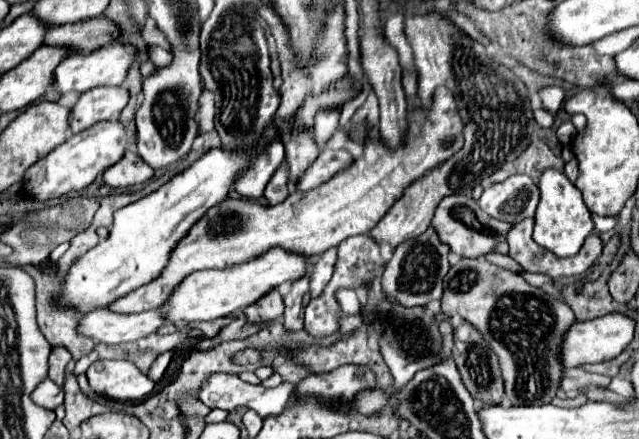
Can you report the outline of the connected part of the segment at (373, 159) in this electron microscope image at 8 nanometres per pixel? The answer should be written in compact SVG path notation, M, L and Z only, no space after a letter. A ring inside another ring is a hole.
M445 87L445 93L433 95L429 109L415 107L407 111L407 133L397 149L387 147L379 135L377 141L373 141L373 137L367 137L363 153L355 157L349 167L311 191L295 195L291 193L283 203L275 207L263 207L255 201L227 197L217 207L211 207L193 225L157 279L143 287L137 287L129 295L117 299L117 303L111 303L111 311L141 313L147 309L157 309L165 305L169 293L173 293L173 289L193 271L225 269L237 263L245 263L265 253L269 247L279 245L289 247L291 251L305 251L305 255L321 255L323 251L337 247L347 237L369 233L385 217L391 205L401 199L403 191L413 181L445 163L463 147L463 127L465 125L457 111L455 99ZM411 125L417 125L417 133L411 129ZM447 139L453 143L447 145Z

